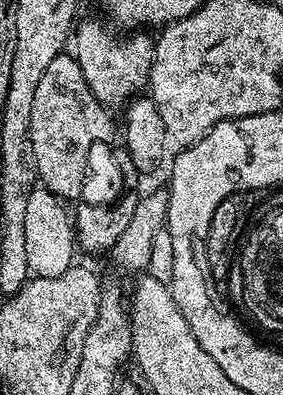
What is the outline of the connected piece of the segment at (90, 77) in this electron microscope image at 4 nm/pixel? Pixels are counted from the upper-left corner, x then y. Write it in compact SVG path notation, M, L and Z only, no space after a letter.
M84 18L76 23L71 38L77 63L79 68L83 68L83 78L87 80L91 92L107 108L128 107L149 85L154 39L148 38L145 32L130 33L133 34L130 38L117 38L118 31L108 21L105 23L97 18Z

